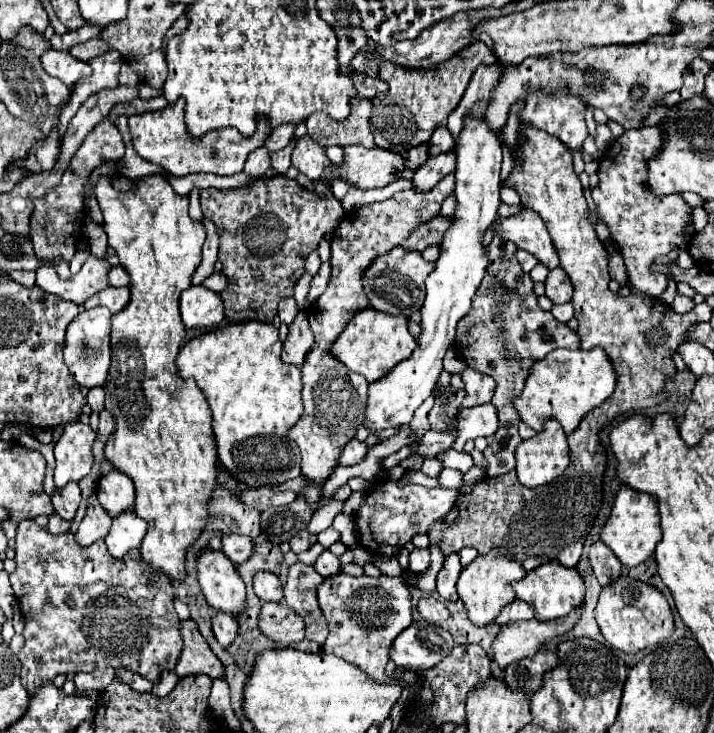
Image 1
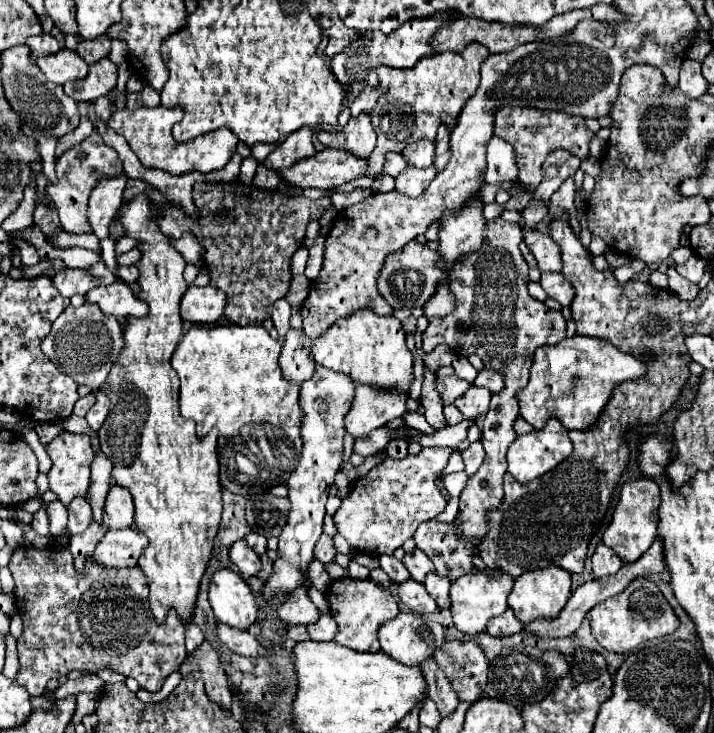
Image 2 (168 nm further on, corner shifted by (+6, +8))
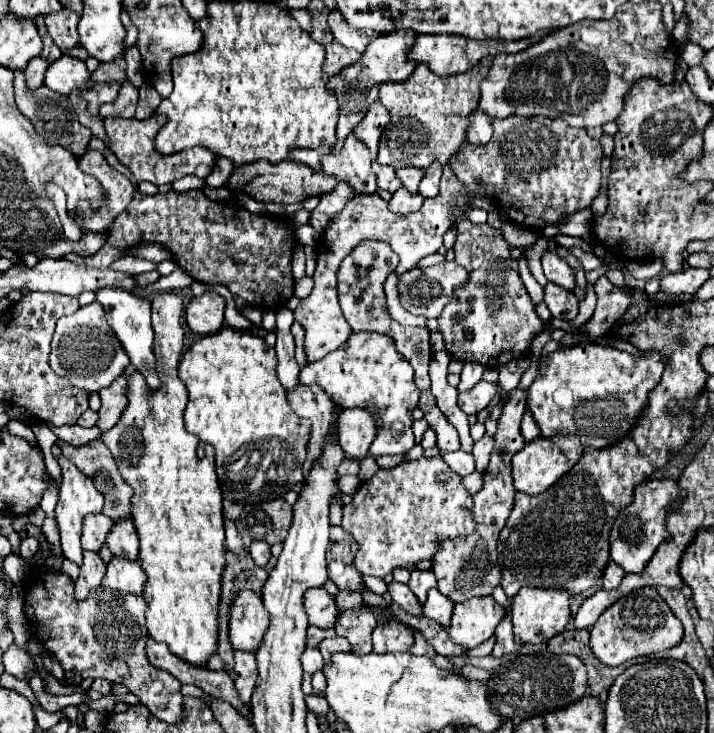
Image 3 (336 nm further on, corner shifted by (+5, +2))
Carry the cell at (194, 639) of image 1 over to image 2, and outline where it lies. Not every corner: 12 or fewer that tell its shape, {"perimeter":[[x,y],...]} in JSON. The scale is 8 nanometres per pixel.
{"perimeter":[[210,642],[180,664],[182,678],[204,680],[206,694],[232,708],[232,692]]}

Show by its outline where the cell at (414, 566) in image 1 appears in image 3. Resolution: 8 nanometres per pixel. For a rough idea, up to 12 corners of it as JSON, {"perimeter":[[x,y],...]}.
{"perimeter":[[413,570],[409,588],[423,604],[437,586],[431,570]]}

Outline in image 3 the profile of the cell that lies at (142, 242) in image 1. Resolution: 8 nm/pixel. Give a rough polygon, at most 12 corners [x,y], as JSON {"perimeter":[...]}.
{"perimeter":[[153,298],[161,388],[103,434],[133,488],[147,630],[217,652],[215,452],[183,426],[183,300]]}

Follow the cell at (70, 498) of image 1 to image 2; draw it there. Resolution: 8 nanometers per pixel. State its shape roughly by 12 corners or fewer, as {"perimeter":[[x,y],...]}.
{"perimeter":[[76,496],[68,504],[68,530],[80,534],[92,520],[92,508]]}

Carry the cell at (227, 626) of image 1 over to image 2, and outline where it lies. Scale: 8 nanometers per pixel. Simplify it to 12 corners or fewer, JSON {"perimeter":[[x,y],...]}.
{"perimeter":[[218,624],[220,642],[240,656],[256,656],[260,644],[248,630]]}

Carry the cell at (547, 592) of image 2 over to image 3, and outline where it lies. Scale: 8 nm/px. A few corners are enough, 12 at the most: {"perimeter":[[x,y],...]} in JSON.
{"perimeter":[[521,588],[515,642],[541,644],[571,622],[569,592]]}

